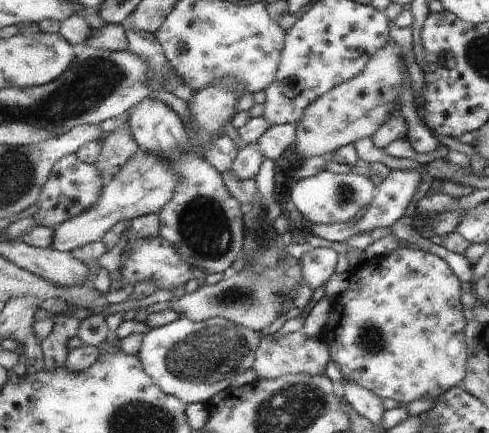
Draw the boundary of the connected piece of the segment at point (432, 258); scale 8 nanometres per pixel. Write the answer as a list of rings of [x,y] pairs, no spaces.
[[[401,248],[391,252],[386,256],[377,256],[367,259],[360,267],[348,270],[348,288],[337,295],[333,302],[333,309],[329,318],[329,323],[325,326],[320,338],[329,348],[330,358],[337,365],[345,379],[359,384],[362,388],[372,391],[375,395],[382,398],[394,399],[401,406],[416,400],[435,399],[443,396],[456,387],[463,386],[470,366],[470,352],[466,336],[468,322],[466,320],[466,308],[461,302],[463,296],[463,284],[451,270],[451,266],[441,260],[435,254],[429,254],[420,248]]]

